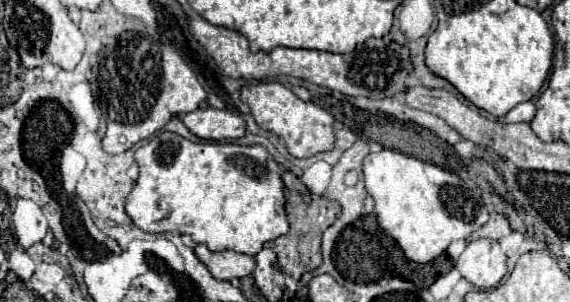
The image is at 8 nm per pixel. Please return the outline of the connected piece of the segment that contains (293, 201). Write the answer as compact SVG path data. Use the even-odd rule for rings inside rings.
M284 171L282 181L284 181L284 193L286 193L286 211L288 211L290 231L286 235L280 235L278 239L270 241L268 247L278 255L278 263L280 263L282 273L290 275L294 279L300 279L302 273L312 271L322 265L320 239L322 239L322 233L338 219L340 205L336 201L326 199L326 197L312 195L292 171Z

